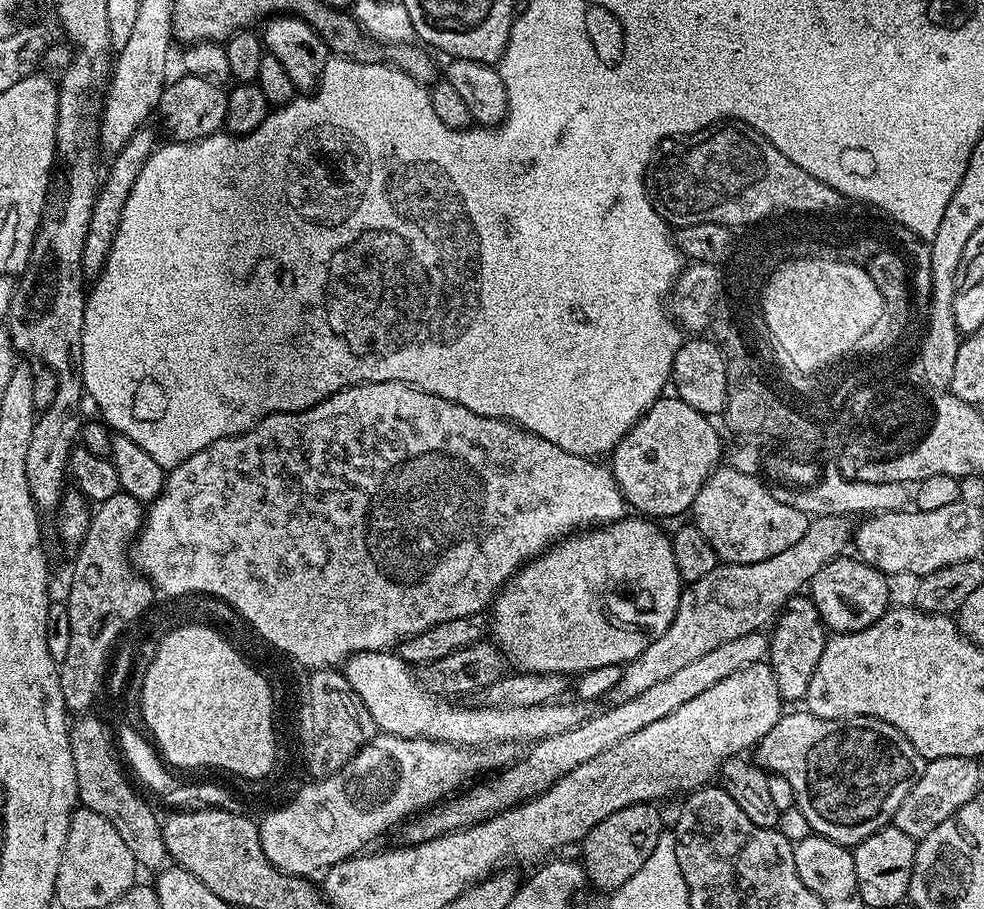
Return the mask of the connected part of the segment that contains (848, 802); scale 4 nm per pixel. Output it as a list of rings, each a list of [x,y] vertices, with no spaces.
[[[807,710],[792,712],[789,716],[788,713],[781,715],[780,720],[770,730],[770,734],[762,737],[759,744],[756,745],[754,749],[754,760],[765,772],[773,776],[786,778],[786,782],[790,782],[790,786],[794,789],[794,794],[796,795],[795,808],[802,814],[802,818],[806,818],[806,822],[812,828],[815,835],[825,836],[828,840],[833,840],[845,846],[860,844],[866,838],[870,838],[870,834],[889,827],[895,821],[898,806],[902,806],[902,802],[906,802],[906,796],[914,790],[914,786],[918,786],[918,778],[922,778],[926,763],[924,757],[918,754],[918,750],[914,750],[914,746],[910,741],[898,729],[886,722],[882,722],[881,720],[865,720],[863,722],[823,720]]]

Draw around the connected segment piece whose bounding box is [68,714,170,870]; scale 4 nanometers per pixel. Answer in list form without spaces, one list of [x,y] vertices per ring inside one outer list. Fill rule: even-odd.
[[[84,714],[71,721],[68,737],[70,738],[70,754],[74,758],[74,774],[78,786],[79,803],[83,807],[94,810],[94,814],[102,814],[102,818],[106,818],[106,822],[110,822],[110,826],[114,826],[114,830],[118,830],[122,842],[126,842],[126,847],[129,848],[130,854],[134,854],[137,865],[141,869],[152,868],[151,870],[159,870],[165,867],[169,863],[170,857],[166,850],[161,821],[159,819],[156,821],[151,806],[128,785],[128,780],[124,777],[126,772],[122,767],[117,745],[114,743],[114,733],[101,727],[101,723],[95,714]]]

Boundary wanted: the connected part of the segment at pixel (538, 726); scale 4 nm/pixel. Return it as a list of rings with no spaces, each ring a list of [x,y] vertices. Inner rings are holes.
[[[362,651],[352,655],[345,661],[342,671],[350,682],[351,689],[361,698],[366,710],[370,712],[377,729],[386,736],[402,738],[418,738],[419,740],[437,740],[443,744],[457,744],[460,748],[486,748],[490,744],[524,744],[554,738],[558,734],[566,734],[590,716],[589,710],[580,702],[564,704],[553,702],[529,708],[463,708],[463,703],[453,702],[443,696],[434,696],[427,692],[420,683],[413,665],[406,663],[395,651]]]

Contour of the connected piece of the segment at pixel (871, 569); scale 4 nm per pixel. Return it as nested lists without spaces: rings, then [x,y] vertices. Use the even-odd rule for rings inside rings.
[[[841,554],[835,560],[826,562],[826,566],[814,574],[810,599],[814,602],[825,629],[836,634],[857,632],[866,630],[866,626],[874,626],[874,622],[878,622],[878,618],[882,618],[882,614],[888,611],[888,583],[889,577],[865,560],[851,560],[848,554]]]

